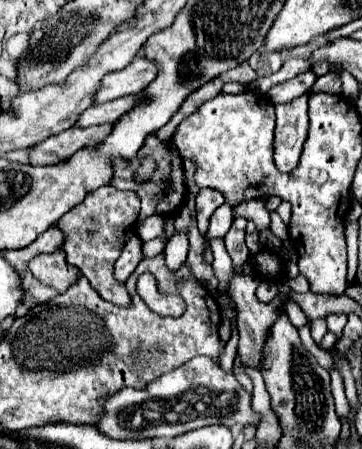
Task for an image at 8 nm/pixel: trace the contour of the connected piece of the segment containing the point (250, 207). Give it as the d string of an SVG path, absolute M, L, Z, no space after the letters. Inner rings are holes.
M263 199L239 202L233 208L233 216L253 220L259 230L269 228L269 211L266 209Z

